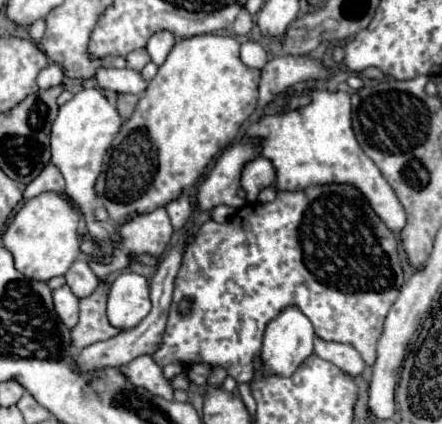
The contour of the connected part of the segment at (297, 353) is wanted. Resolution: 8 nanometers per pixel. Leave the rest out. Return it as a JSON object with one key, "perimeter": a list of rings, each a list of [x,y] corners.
{"perimeter":[[[295,305],[285,307],[279,313],[279,317],[275,317],[265,329],[263,349],[261,349],[265,373],[269,373],[269,375],[273,375],[273,373],[293,375],[295,369],[313,353],[313,339],[315,339],[315,329],[313,329],[311,321],[307,319],[307,315]]]}

